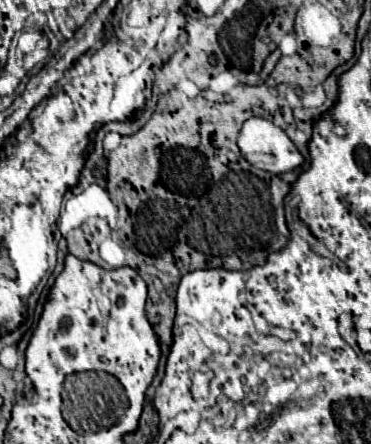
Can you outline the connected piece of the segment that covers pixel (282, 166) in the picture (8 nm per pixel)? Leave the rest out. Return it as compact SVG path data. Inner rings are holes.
M249 118L237 138L243 158L261 170L281 174L303 164L303 156L287 134L265 118Z

